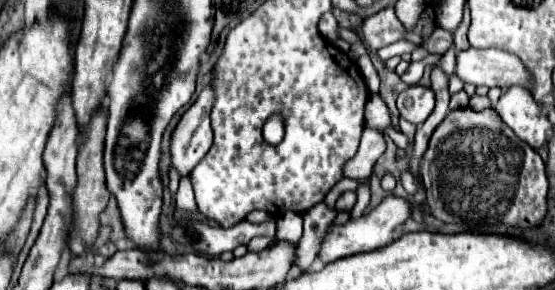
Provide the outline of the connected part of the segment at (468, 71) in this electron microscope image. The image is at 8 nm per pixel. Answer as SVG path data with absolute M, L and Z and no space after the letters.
M468 48L460 52L454 74L458 74L462 82L470 82L474 86L498 86L502 90L508 90L510 86L532 90L534 86L532 74L522 64L522 60L498 48Z

